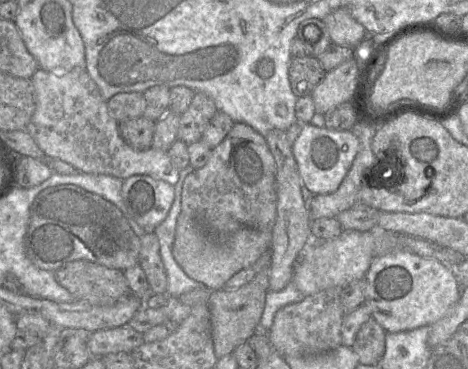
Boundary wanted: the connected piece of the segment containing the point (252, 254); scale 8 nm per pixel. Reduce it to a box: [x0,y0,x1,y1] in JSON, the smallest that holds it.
[172,211,271,290]

